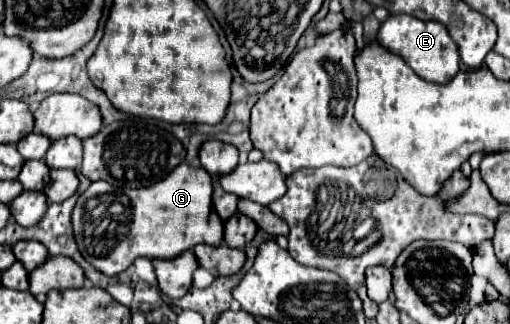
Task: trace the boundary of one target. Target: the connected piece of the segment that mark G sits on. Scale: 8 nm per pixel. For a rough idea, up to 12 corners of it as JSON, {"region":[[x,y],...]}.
{"region":[[178,165],[146,189],[92,183],[72,211],[104,275],[222,245],[212,177]]}

